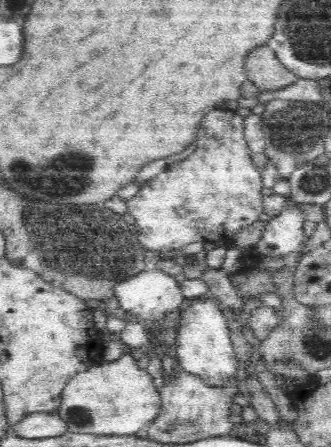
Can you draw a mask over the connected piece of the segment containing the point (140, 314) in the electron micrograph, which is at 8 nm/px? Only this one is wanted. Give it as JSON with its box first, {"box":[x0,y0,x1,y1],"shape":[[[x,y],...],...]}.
{"box":[113,268,185,321],"shape":[[[156,268],[150,272],[140,272],[134,278],[116,284],[113,291],[122,310],[130,312],[142,321],[157,321],[165,314],[178,311],[185,298],[176,278]]]}

